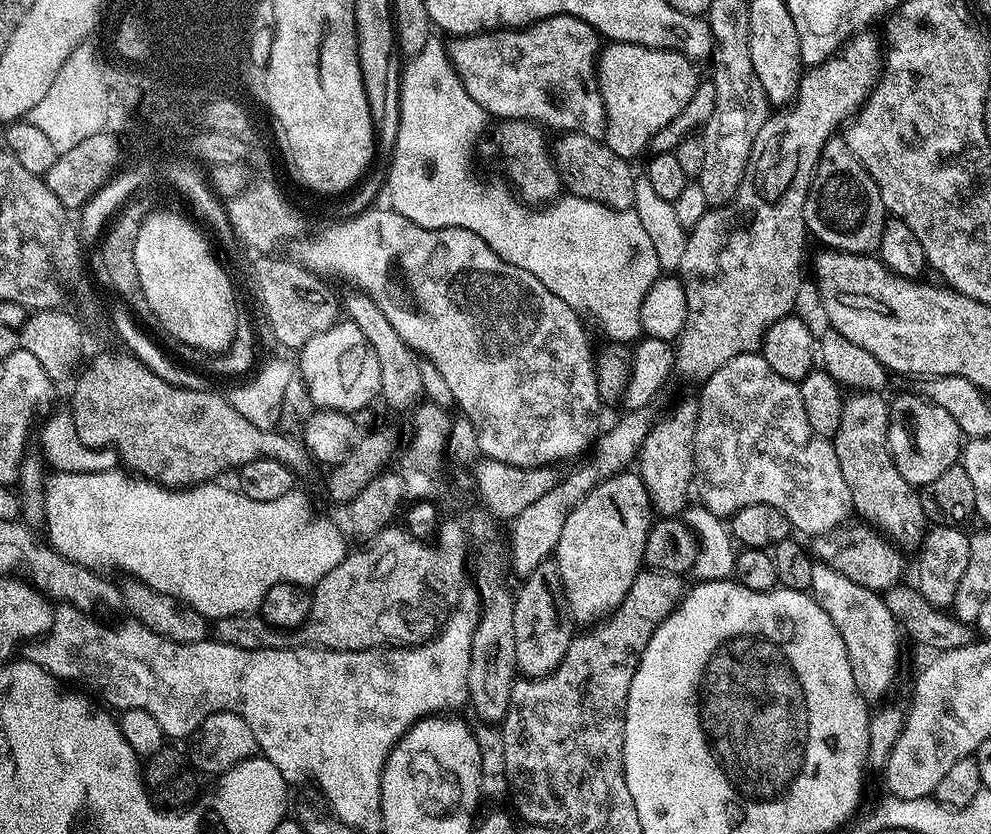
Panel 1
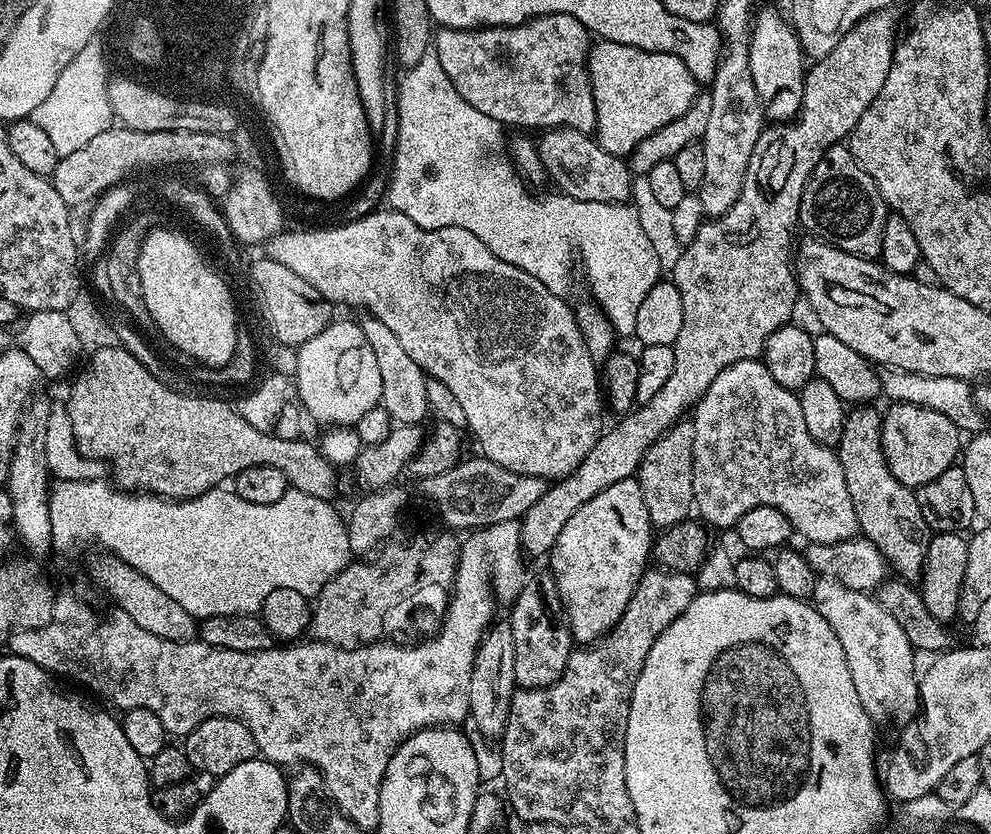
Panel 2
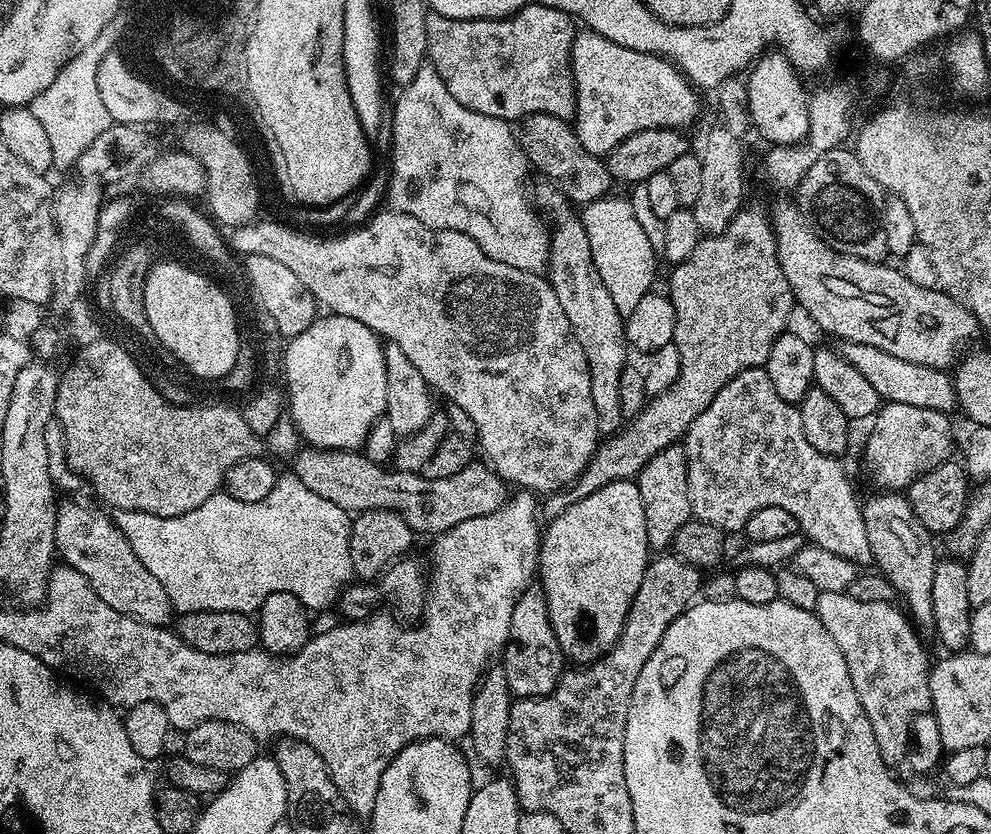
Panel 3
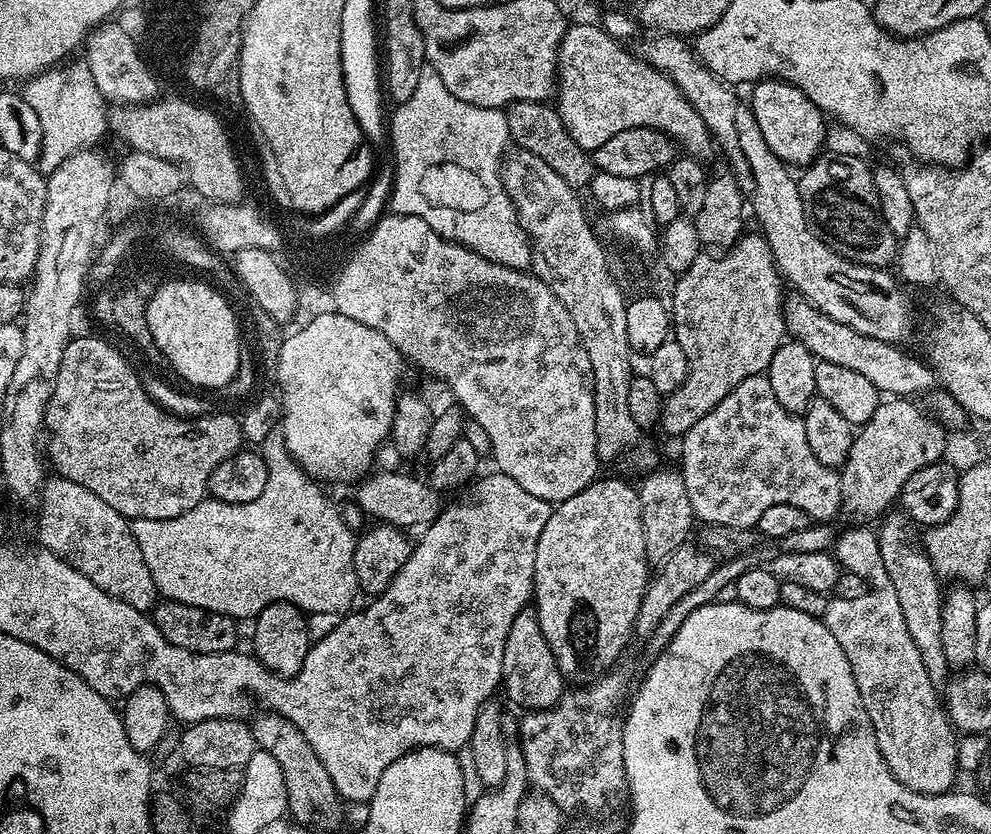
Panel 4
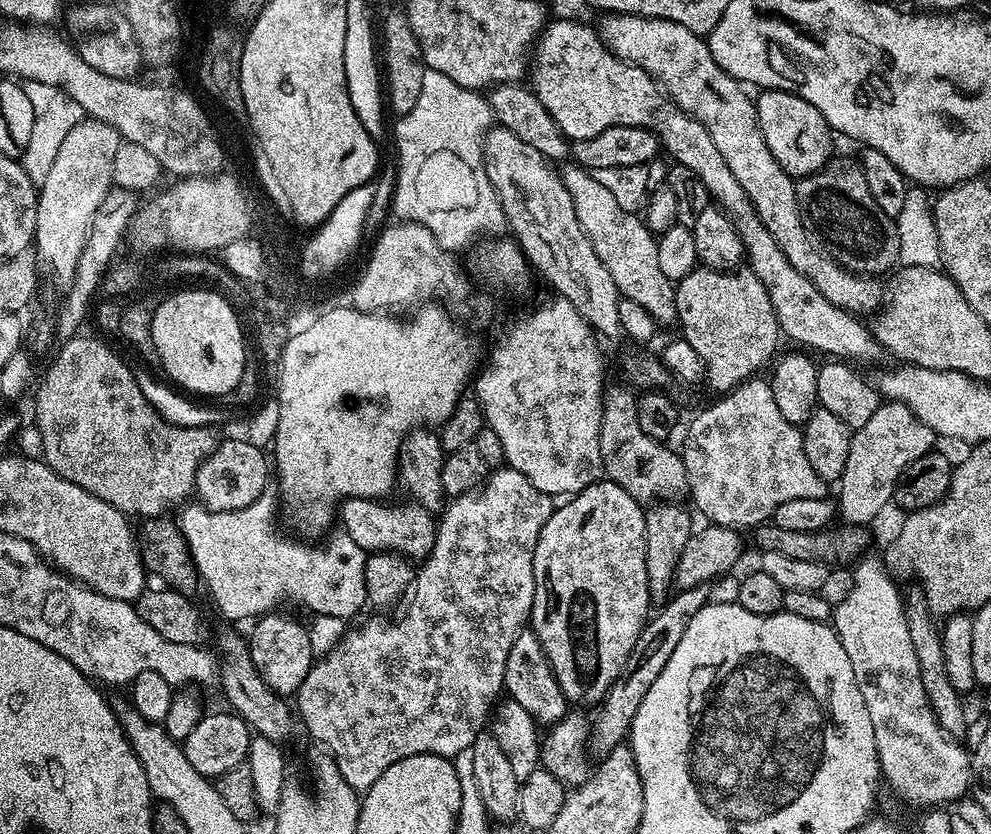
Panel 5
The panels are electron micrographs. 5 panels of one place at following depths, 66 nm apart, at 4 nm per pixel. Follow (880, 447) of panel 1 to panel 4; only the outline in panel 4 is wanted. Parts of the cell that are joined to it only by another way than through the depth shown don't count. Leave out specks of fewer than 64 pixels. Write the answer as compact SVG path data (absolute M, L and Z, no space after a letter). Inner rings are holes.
M889 511L879 524L882 562L886 566L886 574L890 574L894 594L898 594L898 606L902 610L902 618L906 618L906 631L910 633L910 638L914 638L914 646L922 657L922 666L926 666L926 674L930 674L930 682L937 690L943 689L950 679L950 669L946 662L946 650L942 647L944 592L940 588L941 577L936 575L926 554L917 525L903 511Z

